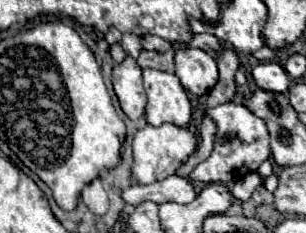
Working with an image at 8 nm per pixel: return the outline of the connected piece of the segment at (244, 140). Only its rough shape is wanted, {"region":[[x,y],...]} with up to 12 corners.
{"region":[[245,105],[205,109],[213,153],[191,181],[231,183],[271,157],[265,121]]}

